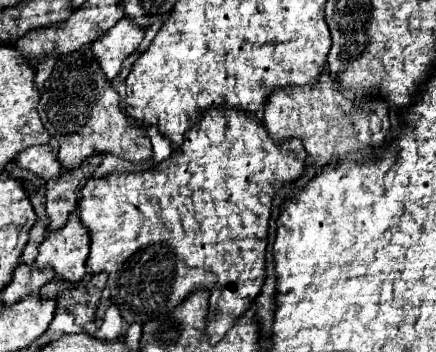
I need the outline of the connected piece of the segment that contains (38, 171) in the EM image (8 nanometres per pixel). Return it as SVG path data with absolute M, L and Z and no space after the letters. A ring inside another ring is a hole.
M54 142L26 148L24 152L20 152L20 156L16 156L16 164L46 182L54 180L60 176L62 168L52 150L54 150Z

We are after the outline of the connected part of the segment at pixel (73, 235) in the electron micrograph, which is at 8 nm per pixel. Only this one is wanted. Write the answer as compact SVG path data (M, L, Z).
M72 216L68 224L54 234L48 234L40 244L36 266L42 270L50 266L64 282L78 284L86 274L86 258L90 252L88 230Z

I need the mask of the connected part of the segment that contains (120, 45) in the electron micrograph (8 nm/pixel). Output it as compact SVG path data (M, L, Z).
M122 18L116 26L112 26L102 38L98 38L92 44L92 52L96 56L96 62L108 82L112 82L116 78L116 74L122 68L122 62L132 52L136 52L142 38L144 38L142 28L132 28L128 24L128 20Z

